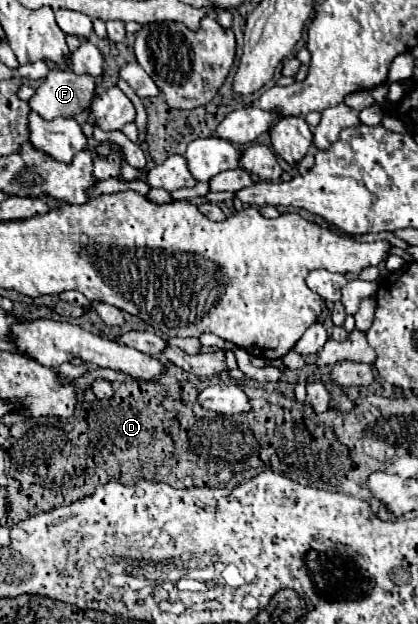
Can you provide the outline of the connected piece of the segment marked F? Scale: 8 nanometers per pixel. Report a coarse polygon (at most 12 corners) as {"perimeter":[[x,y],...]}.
{"perimeter":[[53,69],[27,101],[51,121],[75,117],[95,95],[95,79]]}

